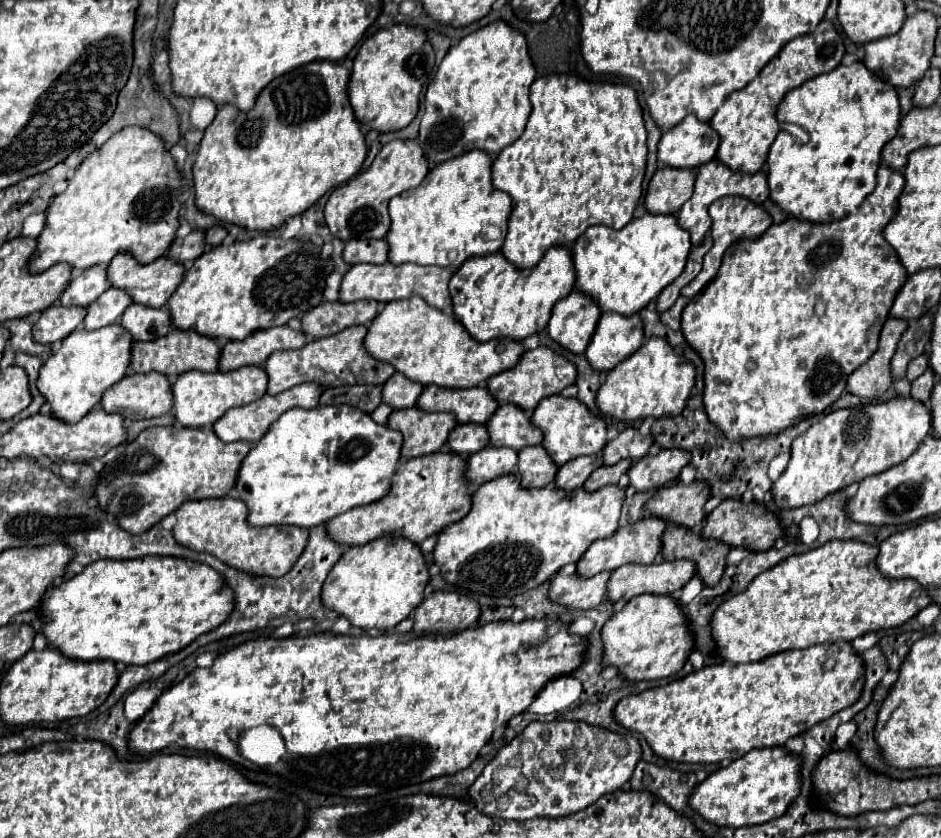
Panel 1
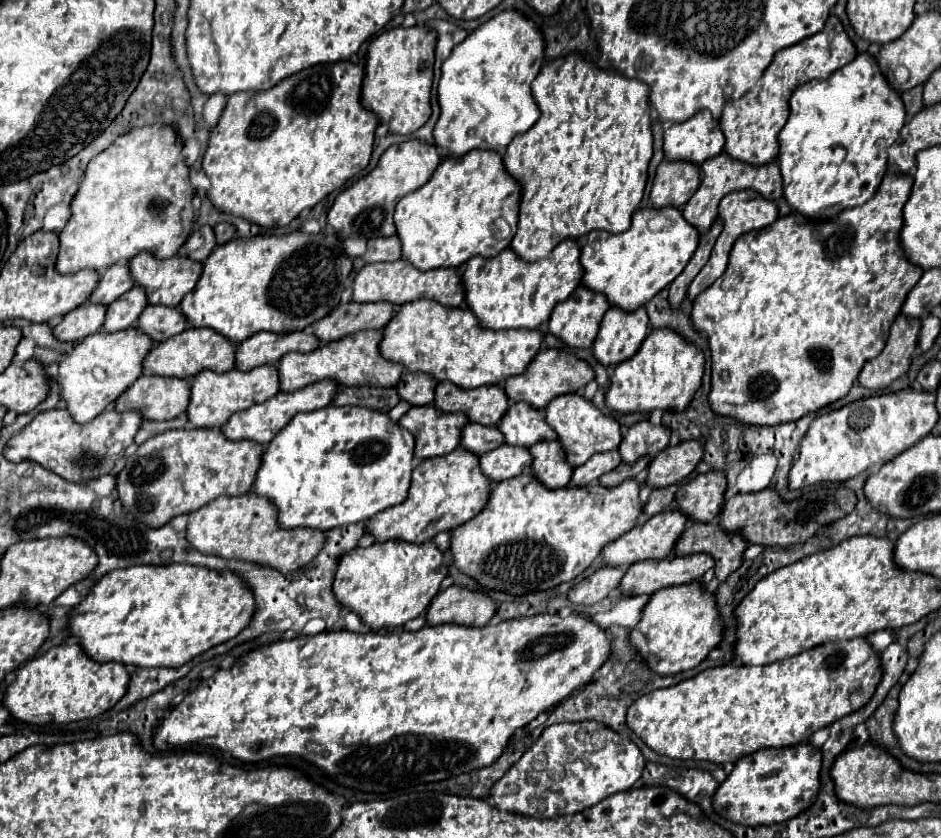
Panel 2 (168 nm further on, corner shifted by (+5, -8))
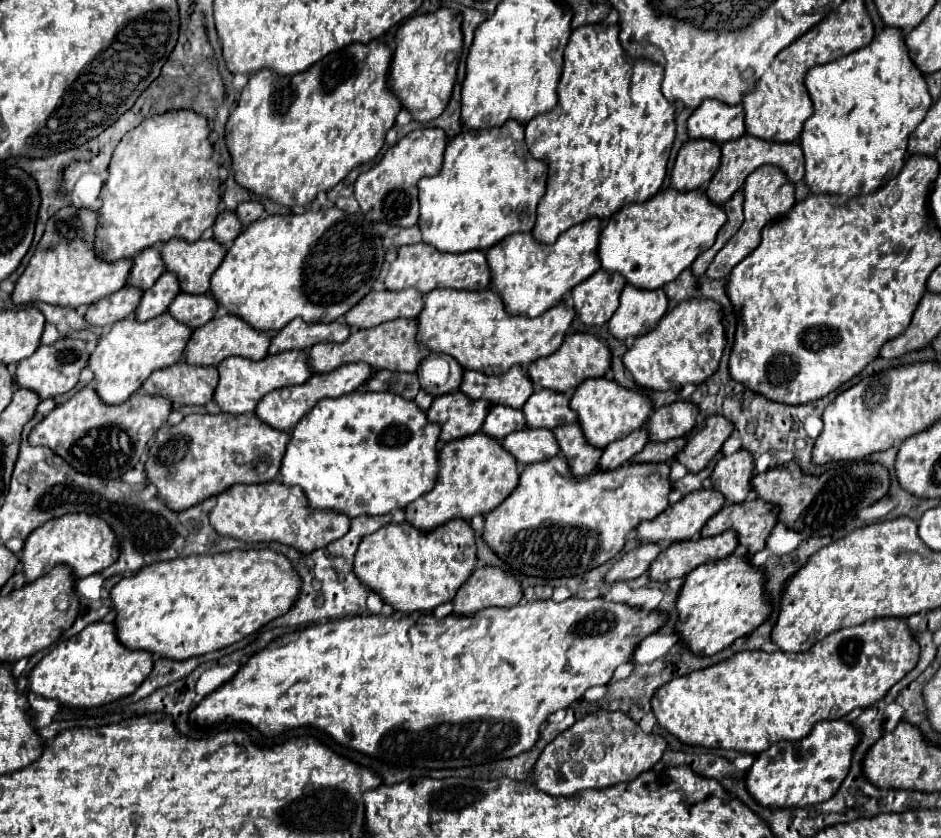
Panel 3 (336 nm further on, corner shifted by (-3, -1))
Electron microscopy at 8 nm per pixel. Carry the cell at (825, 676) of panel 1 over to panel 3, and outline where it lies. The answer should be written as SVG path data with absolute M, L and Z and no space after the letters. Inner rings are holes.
M876 618L860 626L842 628L816 642L806 652L744 650L730 660L696 670L664 684L652 698L658 724L690 746L724 748L760 754L778 740L802 740L820 720L844 718L854 708L868 708L902 680L920 660L920 646L904 618Z

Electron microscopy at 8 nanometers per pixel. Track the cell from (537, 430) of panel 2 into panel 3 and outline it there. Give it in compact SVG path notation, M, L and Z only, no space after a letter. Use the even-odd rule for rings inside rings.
M554 390L534 392L522 408L528 428L556 428L562 424L576 422L578 416L570 408L570 396Z

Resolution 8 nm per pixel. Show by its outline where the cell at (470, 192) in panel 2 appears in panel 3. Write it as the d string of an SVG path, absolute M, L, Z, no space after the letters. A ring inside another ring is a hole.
M510 120L510 136L498 138L500 130L476 130L468 128L454 136L444 154L444 164L436 176L424 176L418 182L420 190L420 230L426 244L436 246L442 252L470 252L470 250L488 250L498 244L502 238L514 232L528 232L536 224L536 206L546 194L546 176L548 164L534 158L528 152L524 142L524 124Z

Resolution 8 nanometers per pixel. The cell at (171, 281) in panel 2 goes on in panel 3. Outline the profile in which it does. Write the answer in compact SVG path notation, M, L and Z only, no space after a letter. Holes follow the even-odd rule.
M172 238L162 248L162 258L168 272L178 274L182 290L190 294L208 292L210 278L214 270L222 264L224 256L224 244L216 242L214 238L196 242Z

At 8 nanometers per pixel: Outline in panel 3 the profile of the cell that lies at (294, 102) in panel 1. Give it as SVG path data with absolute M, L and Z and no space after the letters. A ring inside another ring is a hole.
M378 40L368 44L354 42L292 76L280 76L266 68L252 74L242 88L238 108L230 114L226 124L226 146L232 154L236 182L278 204L306 208L318 192L328 192L346 178L352 168L374 160L384 146L386 132L396 122L396 114L402 110L398 98L388 90L392 54L394 52Z

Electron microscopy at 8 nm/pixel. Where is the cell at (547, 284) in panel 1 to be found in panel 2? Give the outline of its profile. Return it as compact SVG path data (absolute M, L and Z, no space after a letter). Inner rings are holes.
M564 239L546 259L522 263L510 249L496 257L472 257L462 273L464 299L482 329L538 329L550 319L552 309L566 301L580 285L580 245Z

